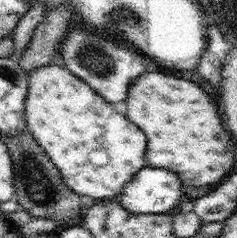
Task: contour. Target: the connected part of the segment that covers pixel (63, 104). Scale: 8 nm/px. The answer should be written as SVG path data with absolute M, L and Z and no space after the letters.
M59 61L29 73L24 104L28 130L77 196L91 197L97 202L117 199L143 167L147 155L145 133Z

